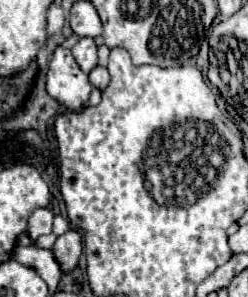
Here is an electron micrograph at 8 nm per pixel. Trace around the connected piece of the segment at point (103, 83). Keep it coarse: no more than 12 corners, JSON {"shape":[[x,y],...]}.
{"shape":[[96,66],[90,72],[90,84],[104,90],[110,82],[106,68]]}

